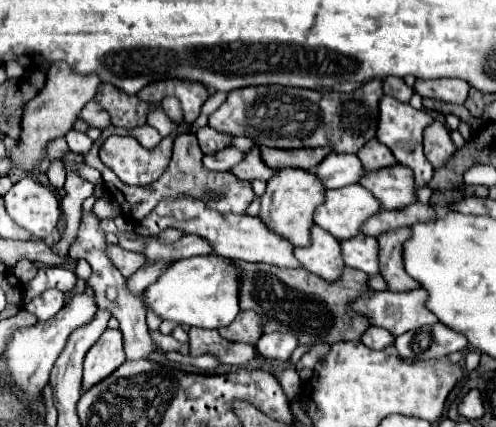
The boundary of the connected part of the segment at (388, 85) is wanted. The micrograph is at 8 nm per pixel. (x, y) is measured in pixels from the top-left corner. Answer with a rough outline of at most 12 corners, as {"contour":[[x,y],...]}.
{"contour":[[399,77],[383,81],[385,95],[407,103],[415,93]]}

